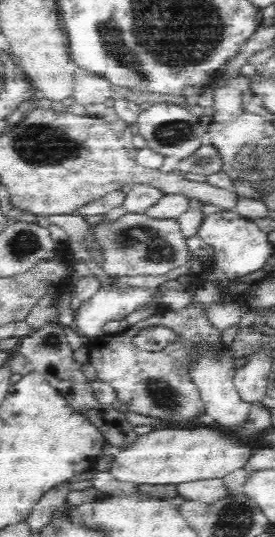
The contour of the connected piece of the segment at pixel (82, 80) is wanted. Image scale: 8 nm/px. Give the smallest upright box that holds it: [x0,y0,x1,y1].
[73,69,109,106]

